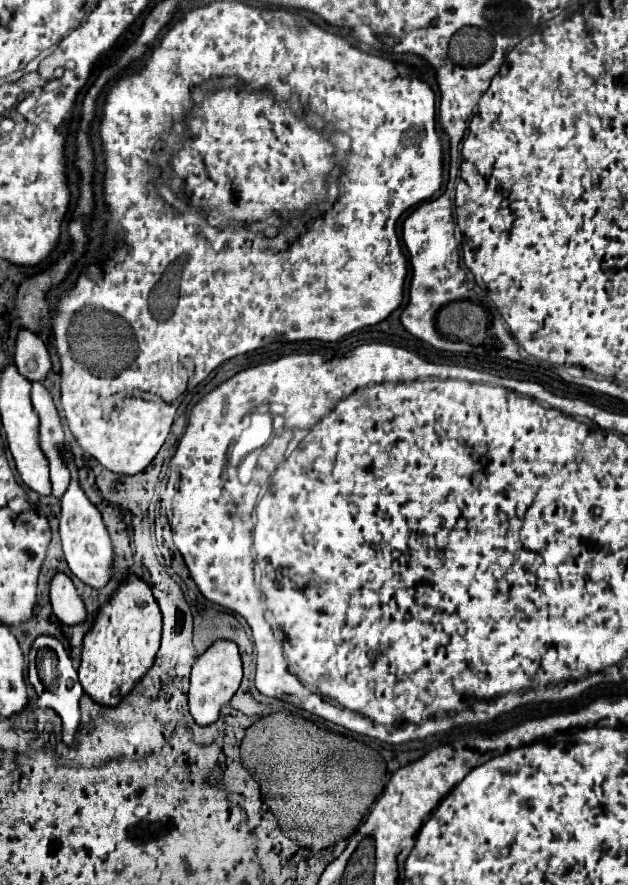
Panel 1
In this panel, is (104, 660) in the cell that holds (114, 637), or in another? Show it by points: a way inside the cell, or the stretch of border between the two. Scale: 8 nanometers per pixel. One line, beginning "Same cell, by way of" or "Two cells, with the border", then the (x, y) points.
Same cell, by way of (109, 649)

